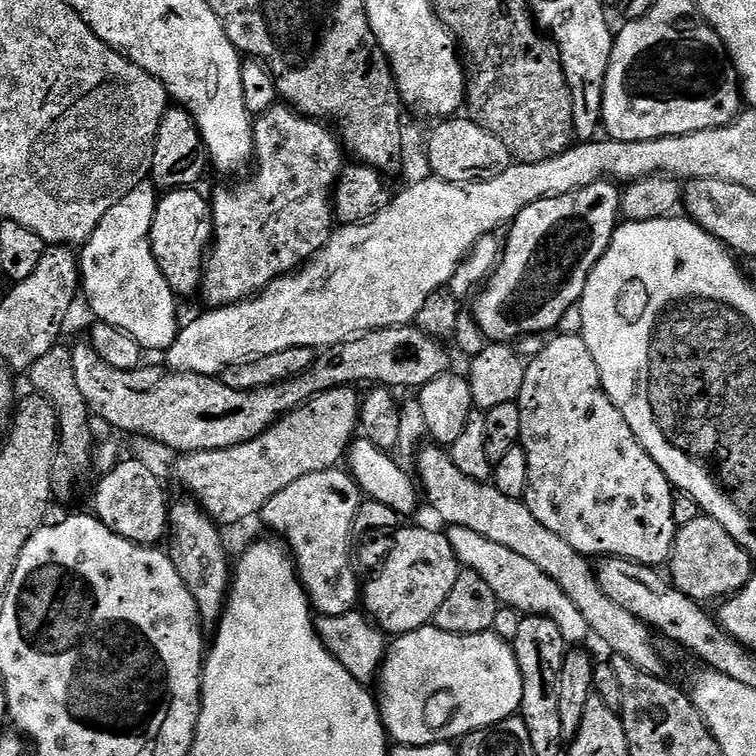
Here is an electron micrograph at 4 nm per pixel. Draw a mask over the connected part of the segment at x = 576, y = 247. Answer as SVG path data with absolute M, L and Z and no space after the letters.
M603 179L570 194L539 200L519 212L507 229L508 241L503 241L496 272L483 285L479 293L481 296L476 302L475 327L480 335L488 342L512 344L523 336L536 336L539 332L551 333L556 330L551 328L558 327L564 315L579 305L594 266L610 246L622 216L621 199L621 189L613 181Z

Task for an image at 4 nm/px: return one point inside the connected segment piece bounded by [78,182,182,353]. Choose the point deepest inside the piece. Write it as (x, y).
(119, 275)

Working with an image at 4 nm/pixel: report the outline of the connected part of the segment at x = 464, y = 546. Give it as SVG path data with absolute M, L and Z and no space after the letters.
M450 526L445 536L461 567L485 579L489 583L490 590L499 598L501 605L517 609L524 615L546 616L557 622L562 630L563 640L570 646L582 646L586 644L587 639L591 639L591 628L583 617L582 610L578 610L558 582L554 582L548 574L543 573L534 562L527 561L522 554L491 542L490 539L483 538L466 527Z

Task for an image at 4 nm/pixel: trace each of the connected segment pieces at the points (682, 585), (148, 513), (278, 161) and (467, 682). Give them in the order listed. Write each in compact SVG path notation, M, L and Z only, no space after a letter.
M702 514L694 518L694 522L689 522L687 526L676 530L676 541L670 557L670 580L678 591L692 600L723 602L728 597L736 595L738 590L742 590L746 582L750 582L754 574L752 564L754 557L742 546L738 546L738 542L734 542L730 534L726 534L726 529L719 522L714 522L714 518Z
M121 459L115 468L99 477L100 485L96 488L96 509L94 515L110 530L114 530L122 538L133 540L135 544L156 546L160 539L167 537L170 532L170 499L164 493L164 484L140 460Z
M277 106L271 108L269 112L263 112L261 116L255 117L254 131L256 134L256 151L254 153L254 169L252 180L244 180L241 184L236 184L233 188L220 188L216 193L211 193L210 203L212 206L212 231L214 237L210 245L210 251L206 257L204 266L204 279L202 281L202 297L209 309L225 308L228 304L240 304L244 300L250 300L253 296L259 296L264 289L268 288L281 276L291 276L293 272L304 267L308 261L322 251L330 242L334 229L337 227L336 210L334 207L334 193L336 184L340 180L340 173L346 167L346 148L341 137L331 132L327 123L314 120L311 116L301 116L295 108L291 106Z
M435 626L419 628L413 632L407 632L395 637L391 641L383 669L378 677L378 707L380 718L384 721L384 730L396 744L409 744L410 746L430 746L434 742L456 742L461 738L469 736L471 732L477 732L483 728L494 726L503 720L513 719L519 713L522 702L522 674L516 661L516 653L507 640L500 640L492 632L483 632L473 636L455 636L446 630Z

